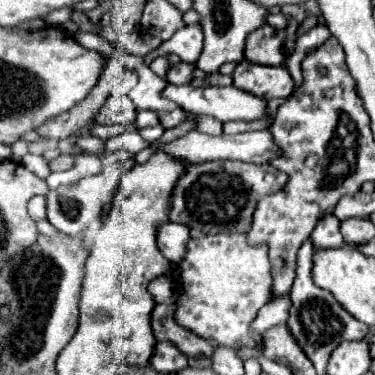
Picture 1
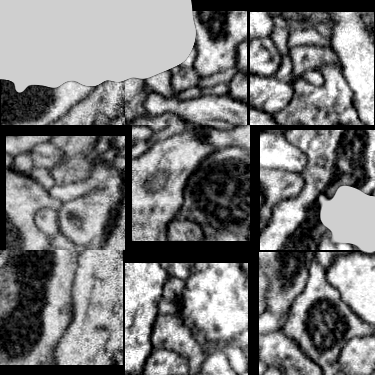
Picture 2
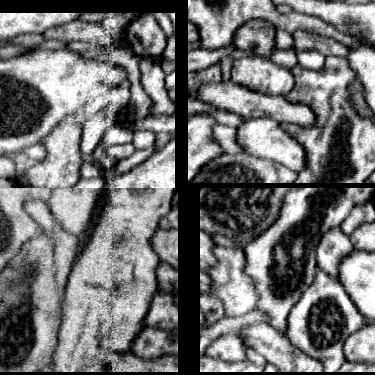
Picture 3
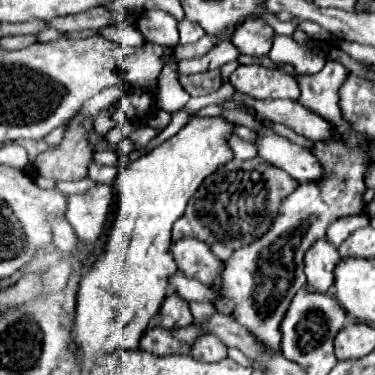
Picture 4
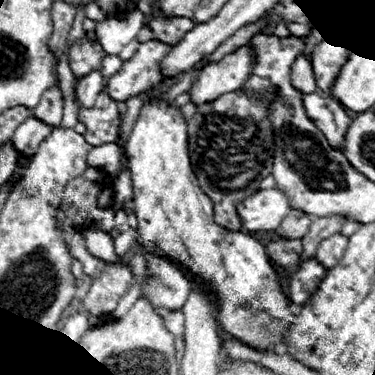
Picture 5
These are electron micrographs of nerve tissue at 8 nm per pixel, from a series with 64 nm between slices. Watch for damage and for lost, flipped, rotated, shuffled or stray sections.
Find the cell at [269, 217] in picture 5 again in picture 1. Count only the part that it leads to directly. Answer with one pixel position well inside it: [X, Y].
[172, 239]

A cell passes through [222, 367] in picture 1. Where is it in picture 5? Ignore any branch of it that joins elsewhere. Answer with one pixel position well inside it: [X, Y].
[330, 253]

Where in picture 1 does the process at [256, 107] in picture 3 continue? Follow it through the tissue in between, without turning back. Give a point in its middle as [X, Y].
[227, 103]

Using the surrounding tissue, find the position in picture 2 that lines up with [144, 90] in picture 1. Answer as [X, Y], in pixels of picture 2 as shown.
[141, 101]

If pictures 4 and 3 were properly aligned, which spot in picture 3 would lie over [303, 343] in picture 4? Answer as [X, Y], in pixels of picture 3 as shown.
[315, 339]

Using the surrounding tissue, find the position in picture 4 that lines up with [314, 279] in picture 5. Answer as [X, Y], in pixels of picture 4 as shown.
[169, 343]

